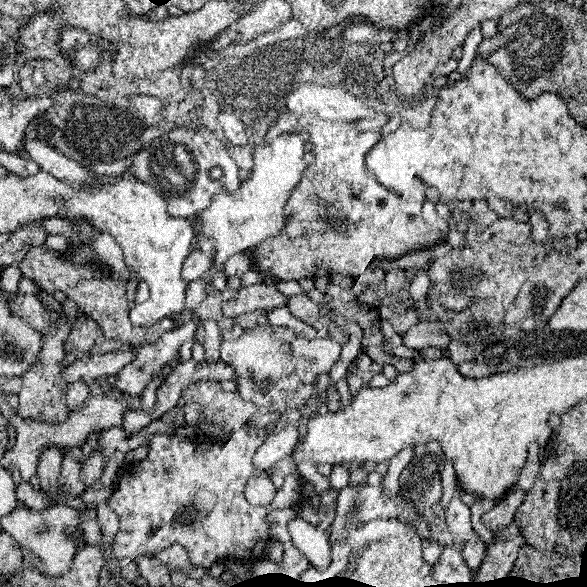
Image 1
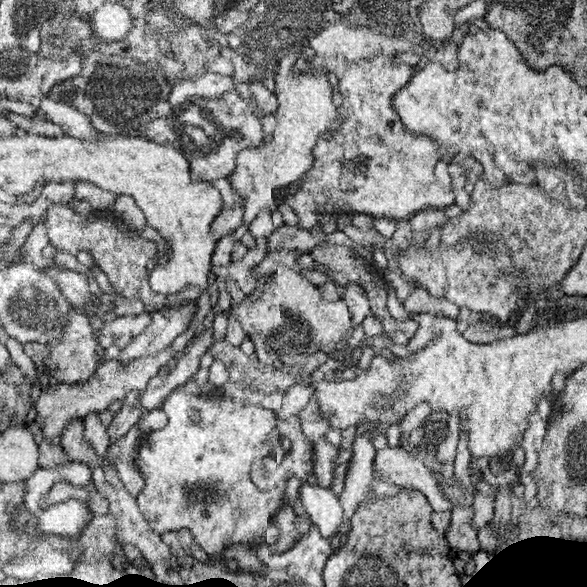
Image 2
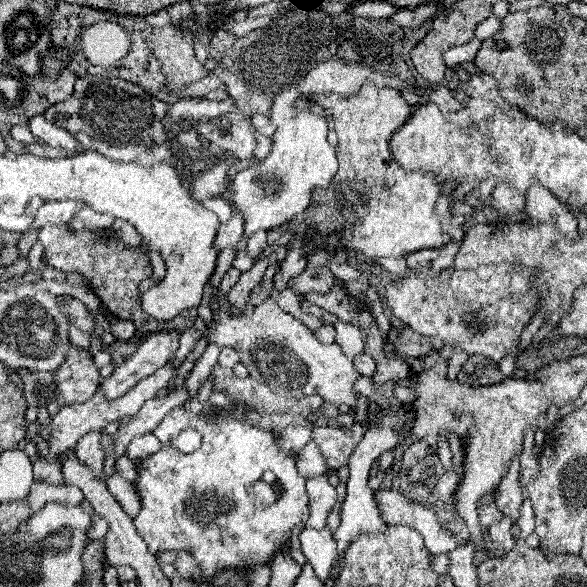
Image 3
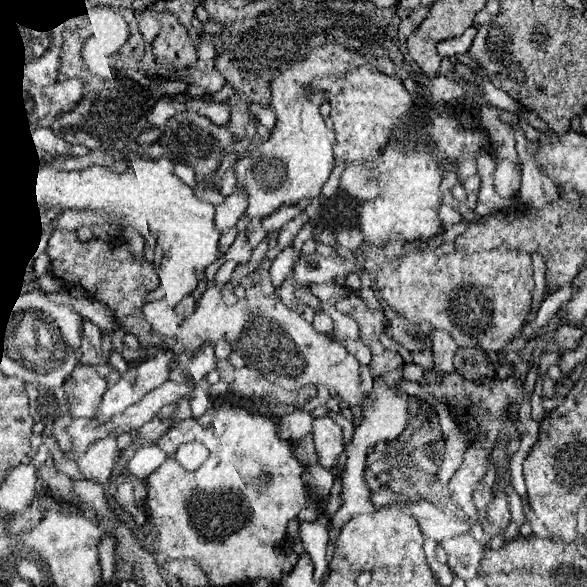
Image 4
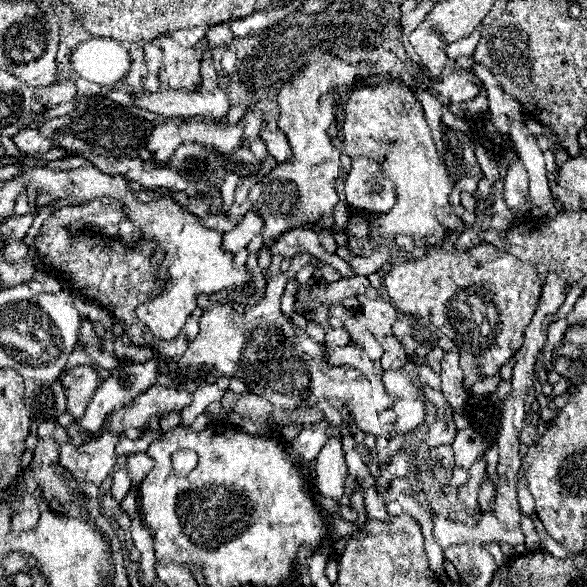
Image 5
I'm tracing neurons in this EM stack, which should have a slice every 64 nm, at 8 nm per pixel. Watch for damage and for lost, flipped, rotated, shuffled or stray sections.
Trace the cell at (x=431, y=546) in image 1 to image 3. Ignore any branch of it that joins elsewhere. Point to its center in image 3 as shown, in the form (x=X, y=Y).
(x=440, y=563)

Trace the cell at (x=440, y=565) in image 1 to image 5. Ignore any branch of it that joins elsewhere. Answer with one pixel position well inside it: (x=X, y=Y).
(x=476, y=567)

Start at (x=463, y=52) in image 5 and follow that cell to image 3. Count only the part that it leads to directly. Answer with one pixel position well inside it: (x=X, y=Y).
(x=460, y=54)

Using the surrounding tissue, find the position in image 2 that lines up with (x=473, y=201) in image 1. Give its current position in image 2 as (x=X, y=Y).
(x=482, y=164)

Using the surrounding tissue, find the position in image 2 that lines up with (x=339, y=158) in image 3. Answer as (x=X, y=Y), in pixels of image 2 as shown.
(x=346, y=118)

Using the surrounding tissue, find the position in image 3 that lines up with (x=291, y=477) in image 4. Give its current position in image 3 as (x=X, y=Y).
(x=296, y=489)

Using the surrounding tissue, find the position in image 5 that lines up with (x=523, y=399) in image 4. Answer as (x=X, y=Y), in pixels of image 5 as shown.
(x=525, y=407)

